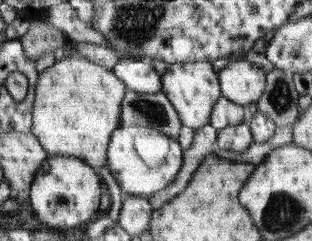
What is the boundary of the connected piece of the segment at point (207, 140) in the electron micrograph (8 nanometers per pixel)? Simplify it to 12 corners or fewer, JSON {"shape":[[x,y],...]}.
{"shape":[[211,124],[193,130],[173,184],[148,197],[154,209],[180,195],[218,148]]}

